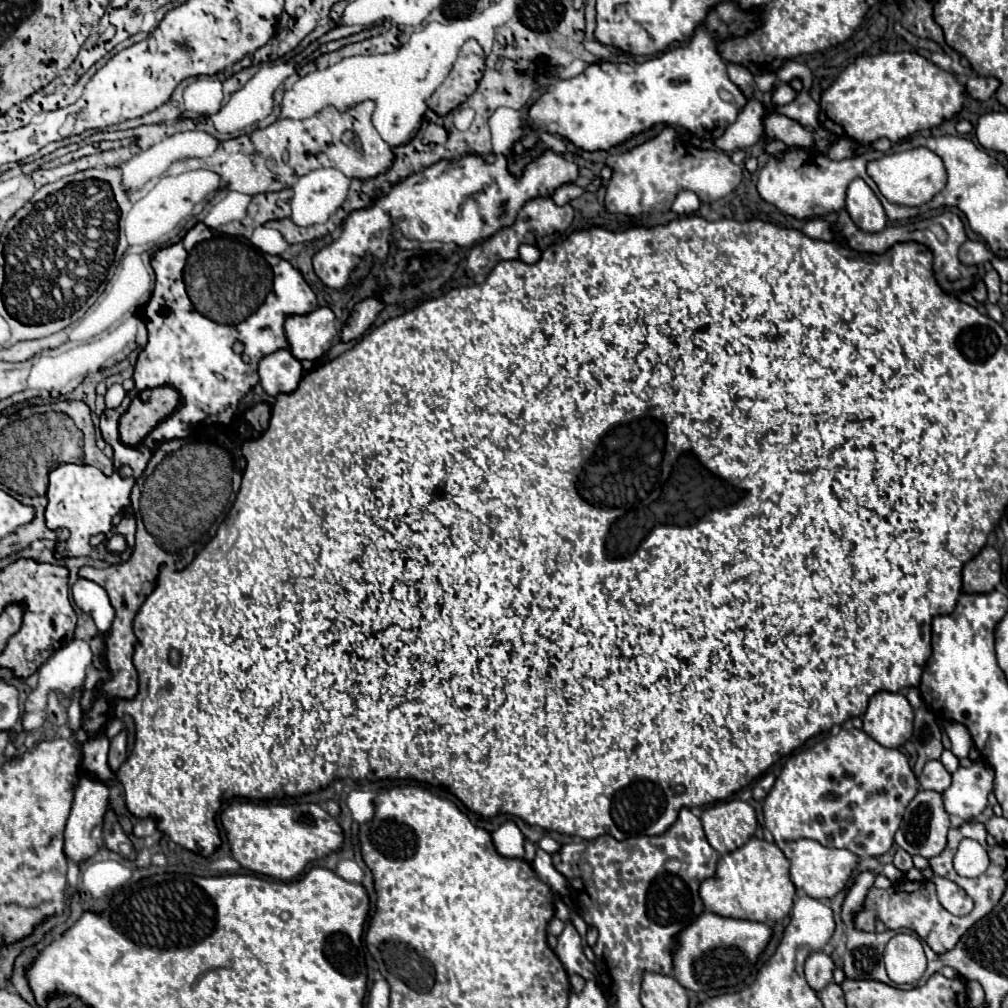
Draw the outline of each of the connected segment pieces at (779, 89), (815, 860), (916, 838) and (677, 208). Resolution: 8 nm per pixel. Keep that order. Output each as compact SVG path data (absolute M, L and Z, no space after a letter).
M777 83L773 89L773 103L787 105L795 99L795 95L797 95L797 91L789 83Z
M811 839L789 841L783 847L783 853L791 861L791 881L795 883L795 887L815 899L833 899L841 889L845 889L857 861L859 861L857 855L847 849L823 847L821 843L811 841Z
M921 789L907 805L903 821L895 833L895 843L897 843L897 847L901 847L909 855L921 855L925 859L931 859L945 849L947 831L949 831L949 815L945 813L945 809L941 805L941 795L937 791L923 791Z
M681 191L673 203L673 211L677 215L693 215L699 209L699 199L691 191Z

